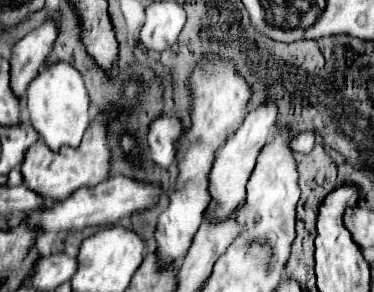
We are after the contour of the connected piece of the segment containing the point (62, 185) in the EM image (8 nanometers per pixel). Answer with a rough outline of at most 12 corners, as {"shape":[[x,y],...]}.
{"shape":[[103,118],[79,148],[37,140],[23,158],[27,188],[65,200],[109,174]]}

